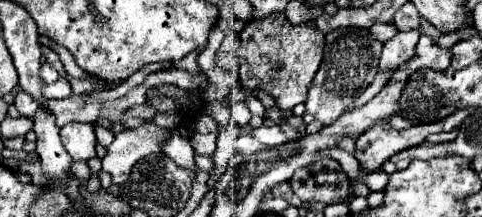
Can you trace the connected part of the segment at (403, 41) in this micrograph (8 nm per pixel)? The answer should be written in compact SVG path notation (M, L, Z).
M399 31L393 39L389 39L383 45L383 51L379 57L379 73L395 71L405 61L409 61L411 53L415 53L415 45L417 45L419 37L421 37L419 31L407 31L407 33Z

